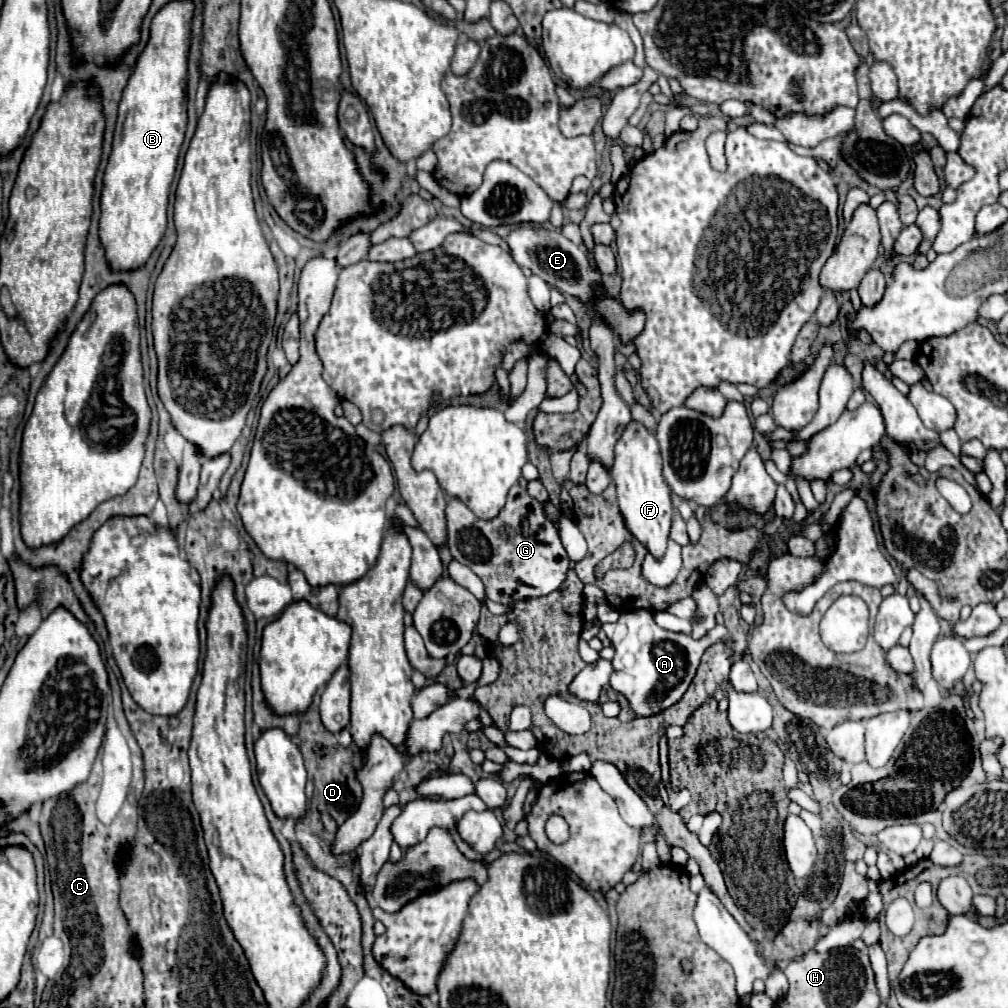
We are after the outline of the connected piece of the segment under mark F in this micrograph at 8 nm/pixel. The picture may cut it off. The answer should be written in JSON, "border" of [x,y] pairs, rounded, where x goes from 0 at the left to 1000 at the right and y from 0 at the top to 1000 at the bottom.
{"border":[[[627,418],[627,422],[623,422],[611,439],[611,457],[605,469],[611,477],[615,509],[623,527],[641,543],[643,549],[649,551],[649,555],[655,557],[661,549],[667,523],[667,495],[665,485],[657,473],[657,453],[649,430],[633,418]]]}

